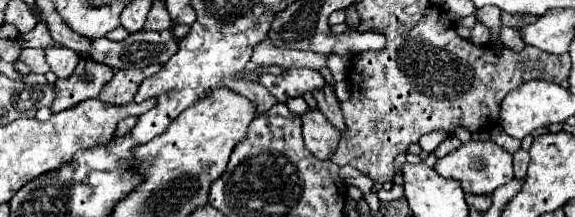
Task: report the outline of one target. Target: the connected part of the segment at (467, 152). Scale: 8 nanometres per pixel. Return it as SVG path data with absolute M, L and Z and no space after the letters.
M472 140L468 144L462 144L458 150L440 158L434 168L440 176L458 180L462 184L462 190L468 194L492 194L498 186L502 186L514 178L512 154L490 140L486 140L486 142Z

